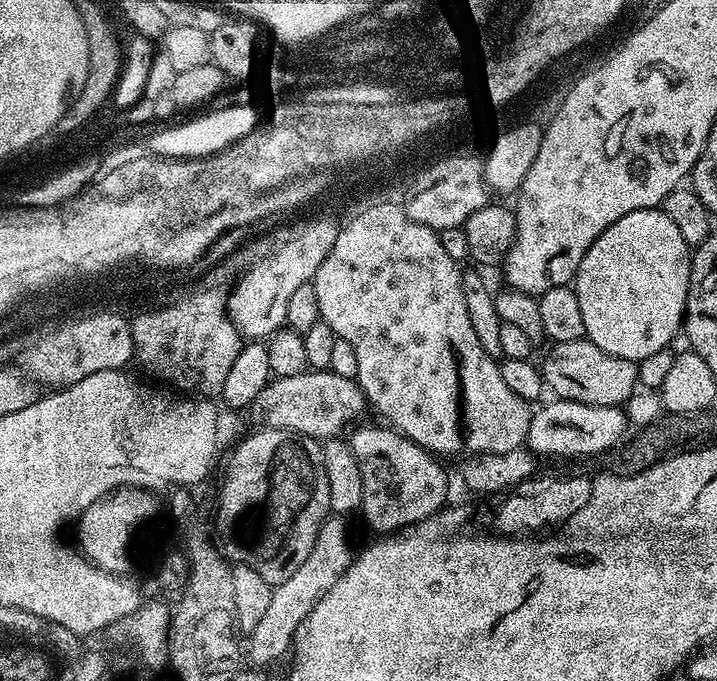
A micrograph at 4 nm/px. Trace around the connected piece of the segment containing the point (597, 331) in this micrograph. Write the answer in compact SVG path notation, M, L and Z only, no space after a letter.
M660 208L634 210L618 218L618 222L602 230L590 250L586 250L586 258L582 258L576 271L574 287L578 306L582 309L582 322L586 322L585 337L594 342L594 346L602 346L606 354L637 362L669 347L684 322L691 269L689 244L682 234L678 234L678 226L674 226Z

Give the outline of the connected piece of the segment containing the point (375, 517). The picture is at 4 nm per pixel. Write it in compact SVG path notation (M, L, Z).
M363 424L351 429L352 436L349 435L347 441L358 462L358 471L362 473L363 502L360 512L378 530L377 533L391 534L445 507L448 472L436 461L439 459L391 426Z

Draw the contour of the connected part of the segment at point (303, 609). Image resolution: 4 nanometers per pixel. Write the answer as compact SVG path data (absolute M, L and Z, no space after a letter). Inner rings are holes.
M332 514L325 520L324 525L318 530L318 538L314 538L314 550L306 557L306 562L286 578L286 582L275 585L270 594L270 602L266 606L262 618L250 629L252 641L247 641L246 656L257 660L260 664L272 664L280 660L284 655L289 655L293 647L296 631L306 614L319 602L322 594L338 582L345 570L352 565L354 559L354 547L352 540L348 537L348 524L343 515Z

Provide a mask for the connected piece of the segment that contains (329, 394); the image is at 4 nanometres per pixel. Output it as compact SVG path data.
M309 370L269 380L250 408L260 412L259 423L263 427L297 432L300 436L323 442L339 437L344 427L355 425L366 409L366 401L355 380L342 378L342 374L334 374L330 370Z

